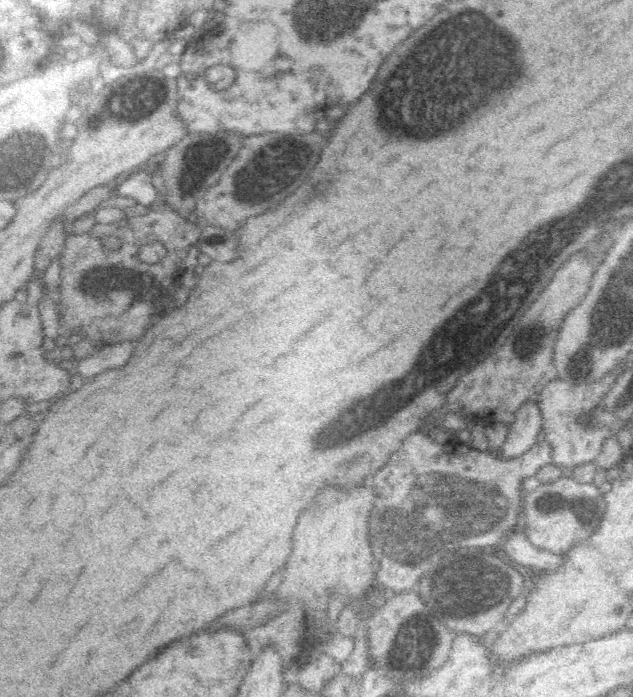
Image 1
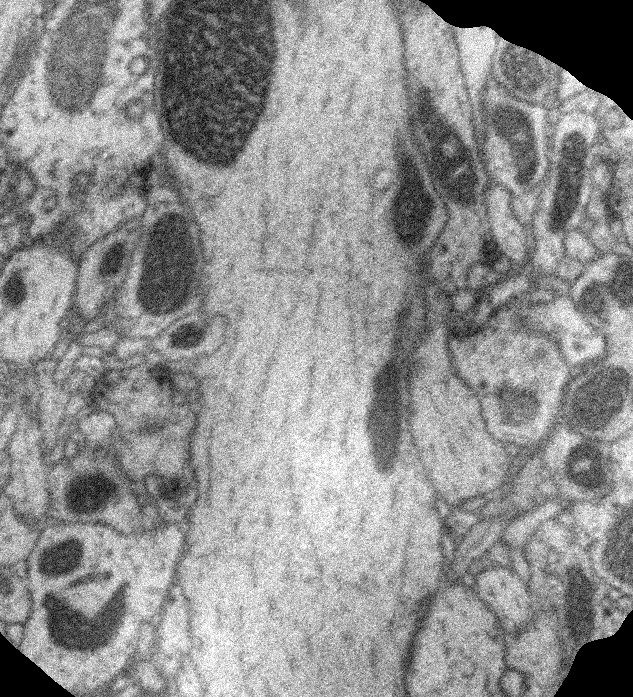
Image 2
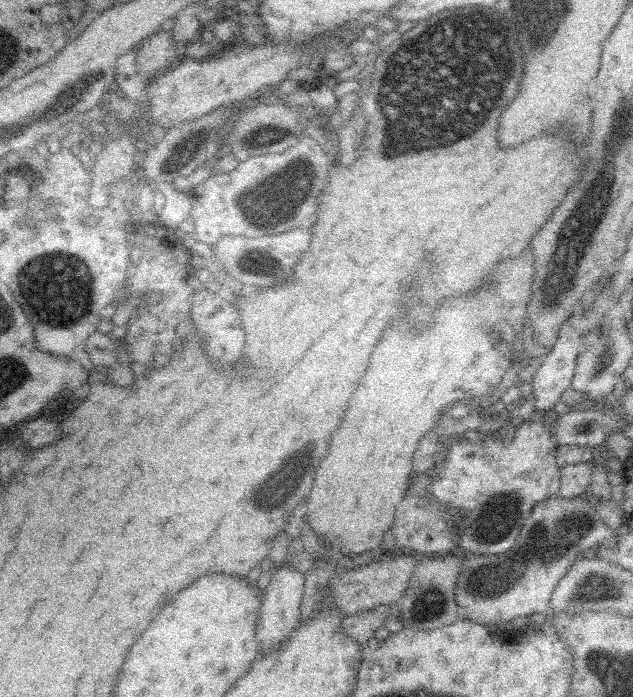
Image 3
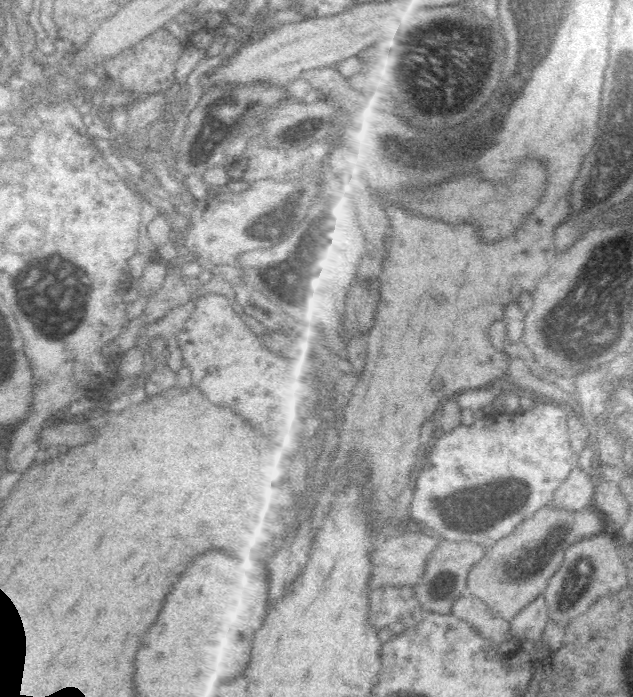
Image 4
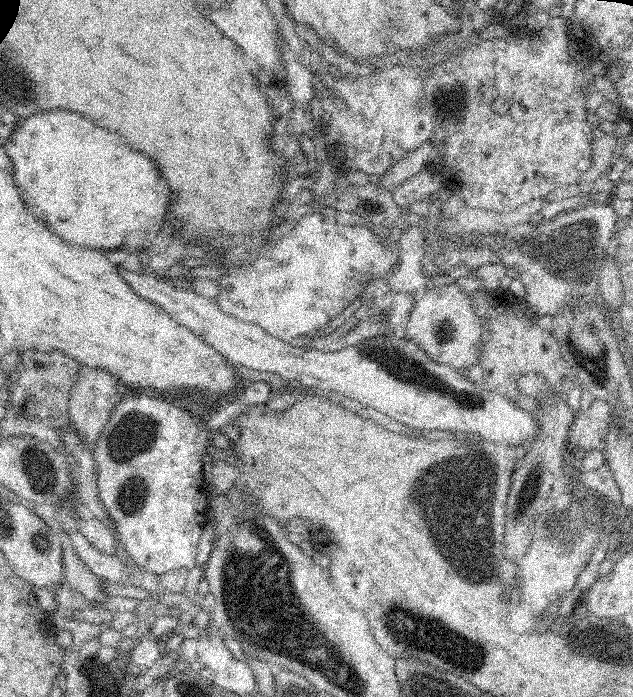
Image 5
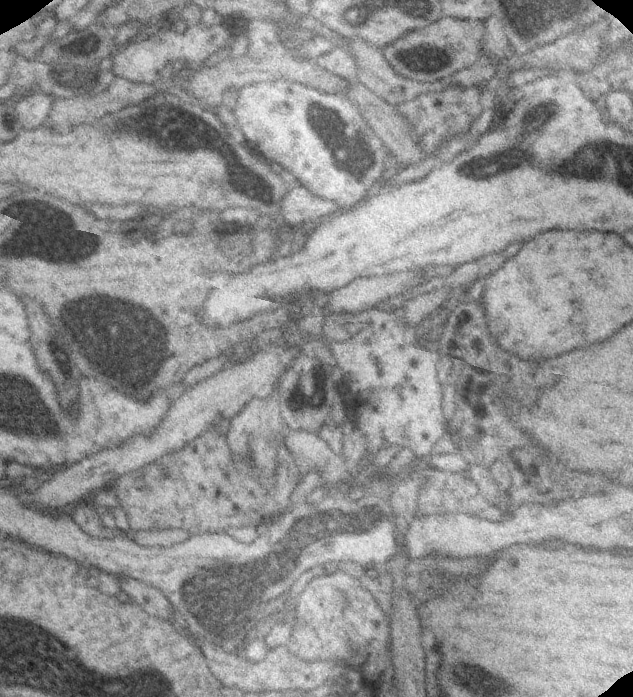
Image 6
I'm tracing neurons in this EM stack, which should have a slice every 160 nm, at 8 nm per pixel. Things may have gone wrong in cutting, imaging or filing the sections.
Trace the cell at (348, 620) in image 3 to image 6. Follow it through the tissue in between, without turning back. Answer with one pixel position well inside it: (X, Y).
(433, 117)

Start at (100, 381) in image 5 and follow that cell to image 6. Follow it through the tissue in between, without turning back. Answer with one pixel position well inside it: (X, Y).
(396, 136)

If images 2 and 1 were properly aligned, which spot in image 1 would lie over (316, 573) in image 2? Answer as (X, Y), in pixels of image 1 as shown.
(156, 505)

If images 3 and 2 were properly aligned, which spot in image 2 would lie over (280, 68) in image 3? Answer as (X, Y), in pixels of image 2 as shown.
(90, 178)

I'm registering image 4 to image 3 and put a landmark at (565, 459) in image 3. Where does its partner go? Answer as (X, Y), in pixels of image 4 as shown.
(567, 452)

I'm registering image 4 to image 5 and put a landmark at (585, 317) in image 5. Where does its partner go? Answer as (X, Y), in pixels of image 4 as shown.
(220, 102)

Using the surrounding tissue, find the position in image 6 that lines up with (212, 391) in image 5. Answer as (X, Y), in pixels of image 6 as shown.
(344, 239)

